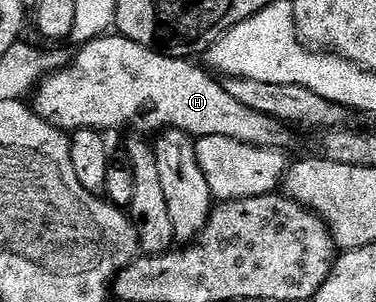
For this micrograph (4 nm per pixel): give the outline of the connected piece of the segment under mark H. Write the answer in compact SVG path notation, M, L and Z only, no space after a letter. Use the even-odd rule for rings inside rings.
M121 36L110 37L94 38L91 42L85 43L75 53L69 65L48 75L38 86L32 98L32 105L41 118L48 120L48 124L63 132L76 130L107 132L106 130L122 130L125 126L131 126L134 132L142 136L151 136L150 134L154 133L157 135L163 130L179 130L195 140L204 136L224 136L228 140L236 140L249 146L269 150L277 146L277 149L283 152L289 151L295 131L287 123L272 116L264 116L264 112L252 112L252 108L247 108L240 104L240 100L228 96L225 85L209 69L201 65L198 67L197 61L172 58ZM274 137L282 139L273 142L270 138Z

